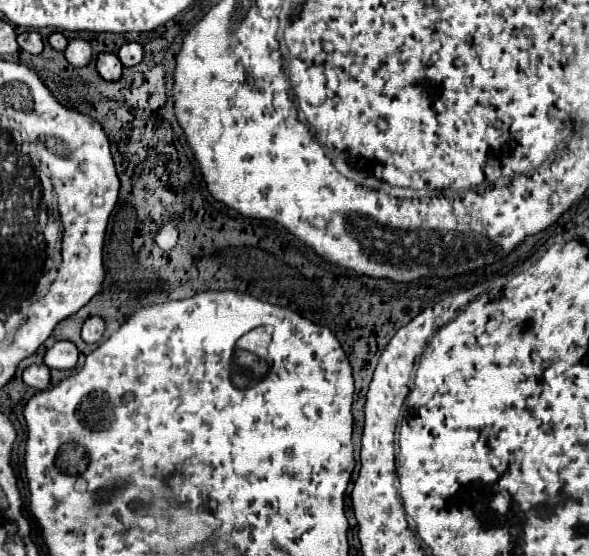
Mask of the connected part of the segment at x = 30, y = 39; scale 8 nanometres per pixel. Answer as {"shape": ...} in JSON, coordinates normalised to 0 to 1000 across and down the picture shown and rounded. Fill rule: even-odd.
{"shape":[[[49,54],[49,58],[36,58],[32,61],[32,83],[49,94],[49,97],[70,97],[73,94],[73,68],[66,58]]]}

